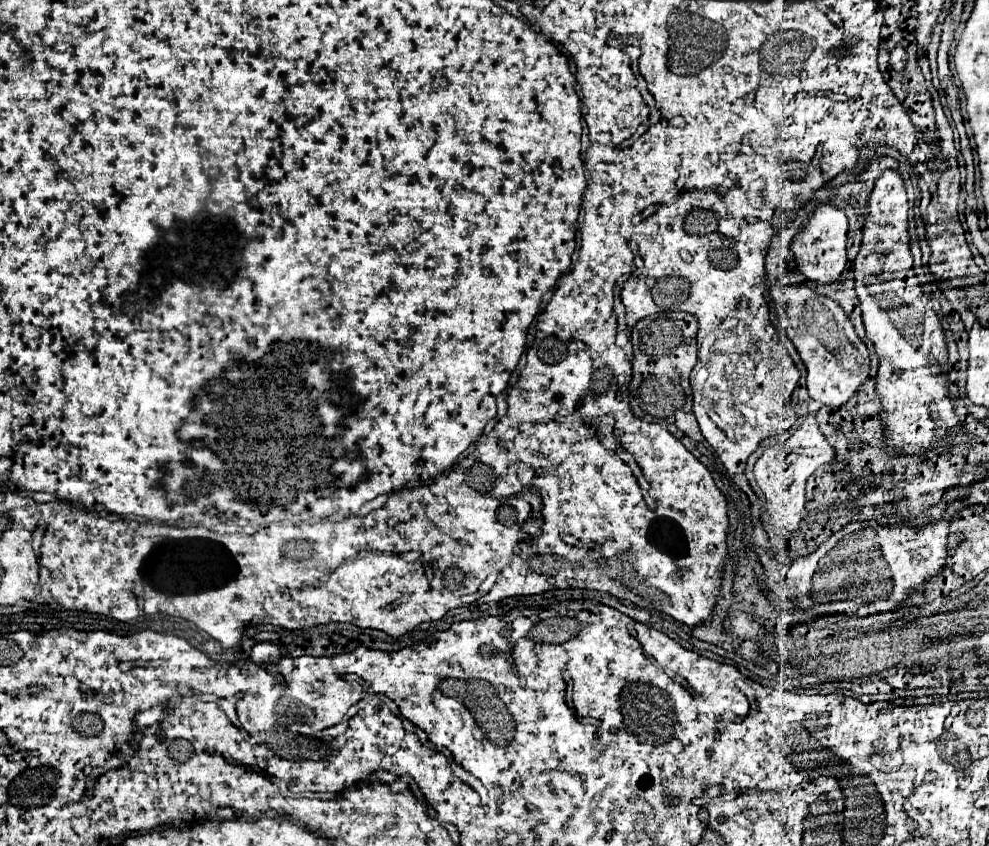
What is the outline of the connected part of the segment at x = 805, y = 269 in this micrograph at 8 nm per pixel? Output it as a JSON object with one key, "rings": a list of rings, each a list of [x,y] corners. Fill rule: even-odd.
{"rings":[[[835,205],[817,207],[809,217],[807,227],[791,241],[791,251],[799,271],[808,280],[817,281],[820,284],[837,281],[847,263],[847,234],[848,219],[843,211],[839,211]]]}

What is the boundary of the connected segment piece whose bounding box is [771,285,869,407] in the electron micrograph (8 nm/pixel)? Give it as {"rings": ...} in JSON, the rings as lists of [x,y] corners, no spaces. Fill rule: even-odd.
{"rings":[[[773,285],[771,297],[775,299],[775,303],[781,303],[785,309],[785,313],[781,315],[783,317],[781,325],[807,367],[807,391],[811,399],[831,407],[845,405],[855,395],[855,391],[869,379],[869,351],[865,343],[857,337],[847,313],[839,307],[839,303],[823,295],[817,295],[801,285],[797,287]],[[799,303],[801,303],[801,311],[799,311]],[[825,317],[833,317],[835,327],[831,327],[829,319],[825,321]]]}

